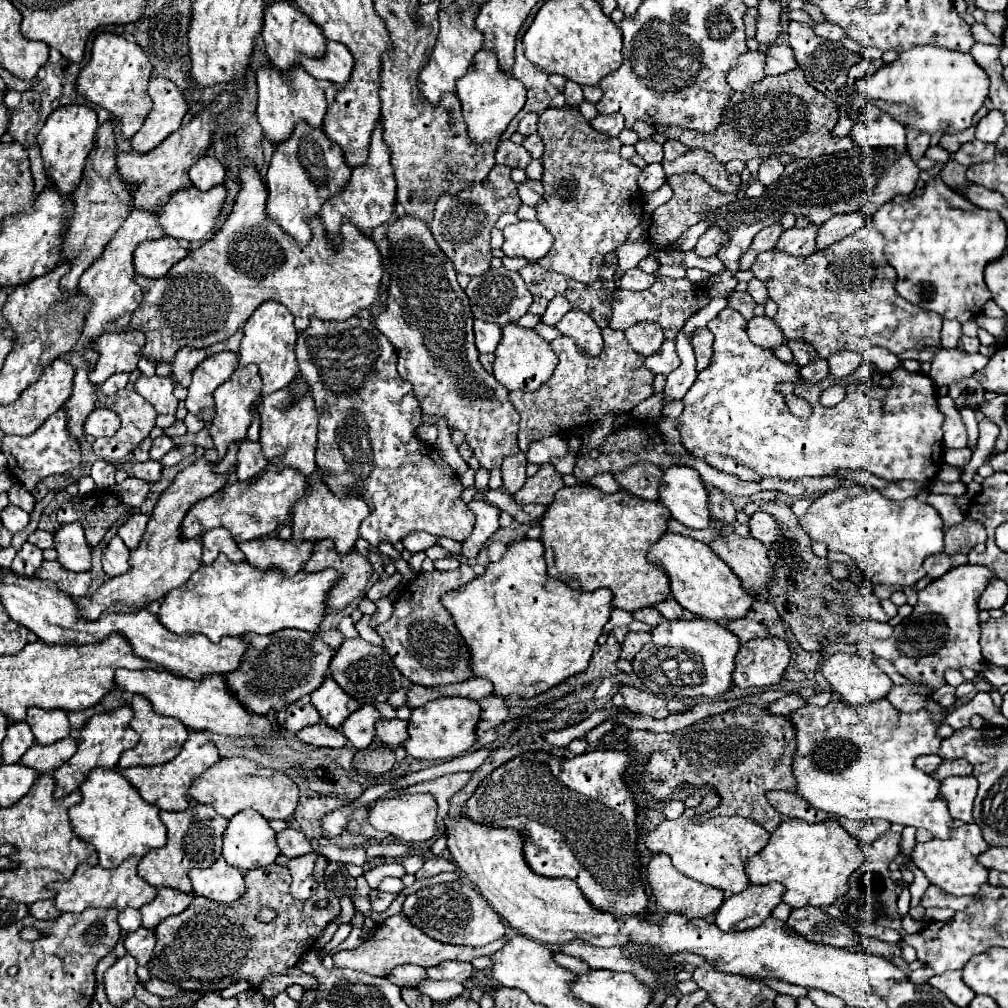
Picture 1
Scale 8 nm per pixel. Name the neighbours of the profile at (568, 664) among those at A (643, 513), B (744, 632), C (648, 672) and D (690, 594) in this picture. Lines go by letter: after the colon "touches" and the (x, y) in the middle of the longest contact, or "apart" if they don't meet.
A: touches (546, 564)
B: apart
C: apart
D: apart

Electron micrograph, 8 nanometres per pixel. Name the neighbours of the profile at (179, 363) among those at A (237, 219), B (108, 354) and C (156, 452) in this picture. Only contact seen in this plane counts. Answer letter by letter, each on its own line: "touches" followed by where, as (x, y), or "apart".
A: touches (188, 347)
B: apart
C: apart

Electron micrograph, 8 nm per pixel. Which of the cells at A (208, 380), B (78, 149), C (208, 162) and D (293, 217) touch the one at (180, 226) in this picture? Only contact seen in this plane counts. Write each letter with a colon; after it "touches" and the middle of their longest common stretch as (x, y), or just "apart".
A: apart
B: apart
C: touches (206, 190)
D: apart

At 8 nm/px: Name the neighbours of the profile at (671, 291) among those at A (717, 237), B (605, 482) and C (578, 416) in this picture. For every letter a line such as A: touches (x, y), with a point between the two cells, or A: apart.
A: apart
B: apart
C: touches (615, 329)

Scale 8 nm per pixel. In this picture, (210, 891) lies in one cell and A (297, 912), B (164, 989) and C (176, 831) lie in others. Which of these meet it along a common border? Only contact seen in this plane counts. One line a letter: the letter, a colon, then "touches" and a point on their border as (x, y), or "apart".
A: touches (222, 902)
B: apart
C: touches (199, 868)

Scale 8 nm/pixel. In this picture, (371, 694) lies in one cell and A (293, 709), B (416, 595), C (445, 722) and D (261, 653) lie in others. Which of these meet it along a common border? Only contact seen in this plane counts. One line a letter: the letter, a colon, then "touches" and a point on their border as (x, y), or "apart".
A: apart
B: touches (393, 662)
C: apart
D: touches (330, 662)

